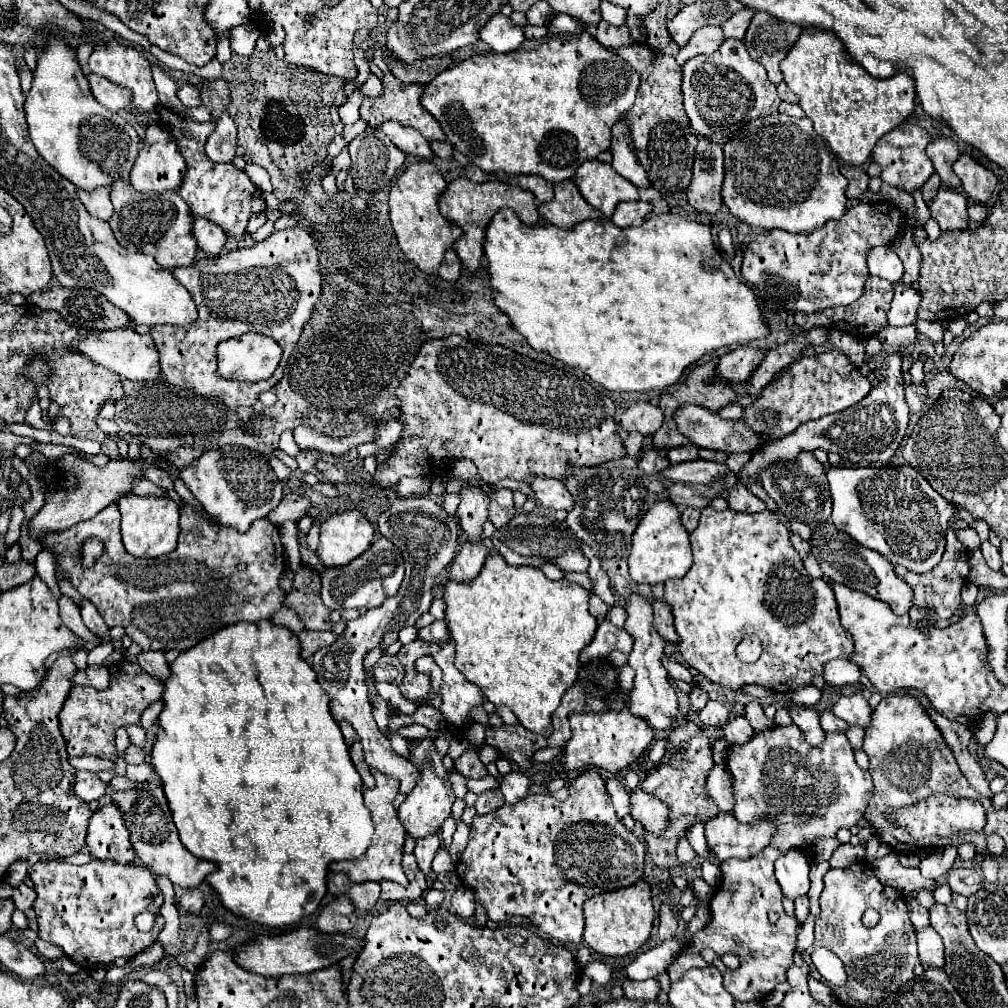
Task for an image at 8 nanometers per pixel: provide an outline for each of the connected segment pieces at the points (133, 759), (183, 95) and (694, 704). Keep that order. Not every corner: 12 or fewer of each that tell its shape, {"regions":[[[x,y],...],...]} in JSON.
{"regions":[[[129,746],[127,764],[141,764],[147,752],[141,746]],[[185,84],[177,96],[187,108],[202,103],[199,90]],[[693,688],[689,694],[691,710],[701,712],[709,702],[703,688]]]}

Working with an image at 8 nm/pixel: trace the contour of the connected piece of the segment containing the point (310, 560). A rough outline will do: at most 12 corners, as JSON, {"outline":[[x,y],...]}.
{"outline":[[299,534],[301,562],[317,572],[325,570],[317,554],[309,550],[305,534]]}

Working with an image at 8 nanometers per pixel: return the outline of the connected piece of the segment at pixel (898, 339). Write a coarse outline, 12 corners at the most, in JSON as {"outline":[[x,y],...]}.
{"outline":[[885,326],[875,334],[887,346],[909,348],[919,342],[915,326]]}

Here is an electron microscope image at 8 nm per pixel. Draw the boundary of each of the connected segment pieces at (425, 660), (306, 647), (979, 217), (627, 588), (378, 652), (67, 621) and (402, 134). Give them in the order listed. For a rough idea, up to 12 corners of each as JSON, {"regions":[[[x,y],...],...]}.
{"regions":[[[431,656],[415,662],[415,668],[431,676],[433,688],[441,688],[443,674]],[[335,632],[297,634],[301,658],[309,660],[319,648],[339,640]],[[969,204],[969,220],[983,222],[987,218],[985,206]],[[637,458],[569,468],[567,528],[593,548],[613,590],[631,582],[635,528],[655,504]],[[381,643],[372,649],[364,659],[364,668],[370,678],[374,667],[382,656]],[[69,596],[59,598],[63,624],[85,642],[99,638],[83,624],[79,606]],[[397,122],[379,126],[405,154],[433,158],[429,142],[413,128]]]}

